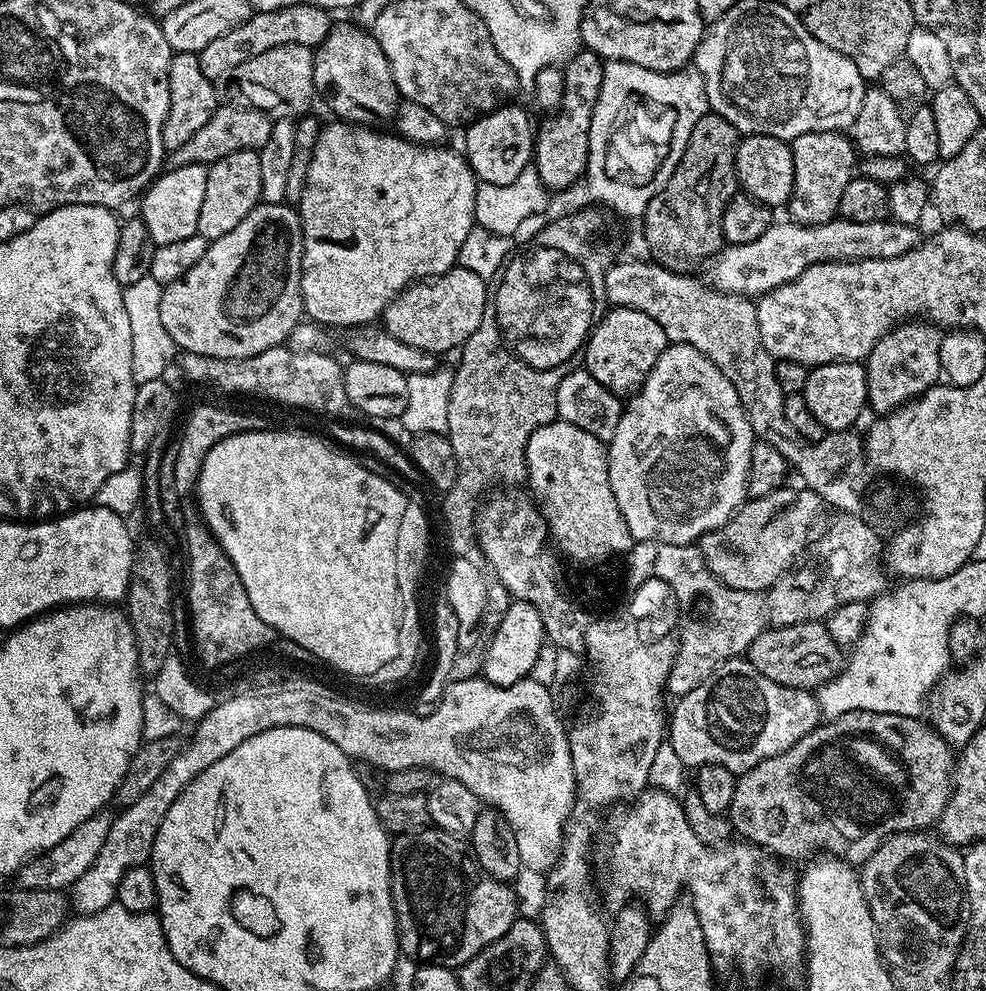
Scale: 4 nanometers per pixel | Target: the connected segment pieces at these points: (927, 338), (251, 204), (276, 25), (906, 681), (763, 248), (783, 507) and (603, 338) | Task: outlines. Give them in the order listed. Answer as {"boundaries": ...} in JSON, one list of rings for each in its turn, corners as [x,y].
{"boundaries":[[[[905,322],[896,325],[870,350],[864,364],[868,383],[867,407],[876,414],[898,411],[903,404],[922,396],[941,379],[940,347],[944,341],[941,329],[931,322]]],[[[238,150],[234,154],[226,154],[226,158],[218,158],[218,162],[207,165],[206,174],[206,195],[202,198],[202,211],[198,213],[198,230],[196,235],[206,238],[209,242],[222,238],[222,234],[230,234],[250,210],[254,210],[256,205],[261,203],[262,194],[262,162],[259,152],[250,150]]],[[[301,2],[298,6],[286,6],[269,12],[256,12],[250,19],[237,29],[215,38],[208,46],[198,53],[202,74],[213,82],[220,80],[226,70],[246,62],[250,58],[258,58],[258,54],[266,54],[266,50],[274,50],[274,46],[306,46],[313,50],[320,47],[320,43],[330,34],[334,23],[330,18],[329,9],[310,6]]],[[[911,580],[899,584],[898,588],[893,587],[871,601],[868,621],[860,641],[851,649],[841,671],[815,693],[825,717],[835,718],[854,710],[919,717],[925,711],[932,689],[940,683],[940,677],[949,671],[944,664],[944,624],[924,624],[924,588],[916,588]]],[[[837,216],[818,226],[802,226],[789,220],[774,222],[761,238],[744,244],[727,245],[707,263],[707,283],[723,292],[758,298],[788,284],[807,268],[834,260],[889,260],[919,247],[920,231],[913,224],[893,220],[850,222]]],[[[785,486],[762,498],[745,500],[721,528],[700,537],[702,558],[723,584],[734,590],[767,593],[805,555],[822,501],[810,489],[797,488]]],[[[615,306],[607,310],[609,312],[604,317],[601,315],[595,321],[587,343],[583,346],[583,367],[594,378],[598,378],[606,390],[621,398],[631,398],[640,391],[654,362],[658,362],[660,355],[668,349],[670,341],[662,326],[658,326],[650,314],[642,314],[642,310]]]]}

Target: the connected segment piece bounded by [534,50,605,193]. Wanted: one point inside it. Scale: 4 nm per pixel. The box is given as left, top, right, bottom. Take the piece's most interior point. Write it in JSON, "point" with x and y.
{"point":[562,149]}

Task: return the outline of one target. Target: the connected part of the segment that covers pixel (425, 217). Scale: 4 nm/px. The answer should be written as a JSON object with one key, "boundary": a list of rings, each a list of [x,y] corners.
{"boundary":[[[325,123],[320,129],[298,205],[304,231],[300,285],[309,321],[351,330],[379,321],[384,307],[408,285],[440,276],[457,263],[458,250],[476,224],[478,181],[457,149],[415,144],[372,126],[332,123],[336,124]]]}

